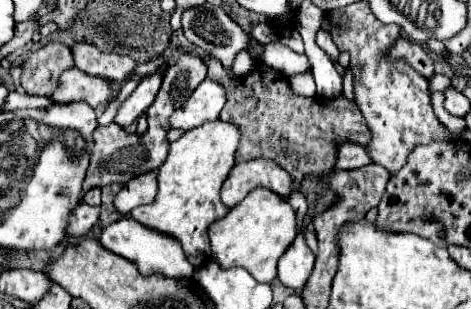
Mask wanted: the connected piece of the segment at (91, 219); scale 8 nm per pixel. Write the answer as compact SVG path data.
M81 202L69 216L69 224L67 224L67 234L69 236L75 236L75 238L81 238L85 236L99 220L99 208L95 206L89 206L85 202Z

